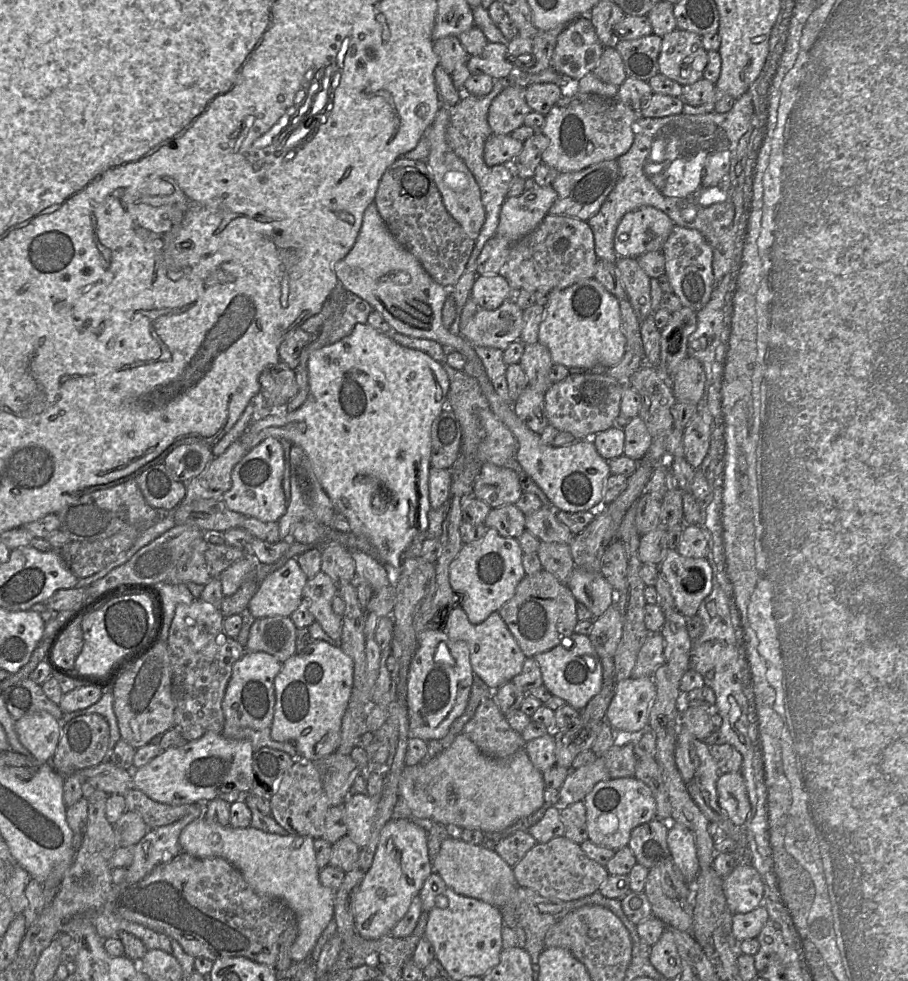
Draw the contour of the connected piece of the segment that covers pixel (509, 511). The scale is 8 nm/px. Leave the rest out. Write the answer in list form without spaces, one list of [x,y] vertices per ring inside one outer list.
[[[507,504],[492,508],[486,517],[484,524],[487,528],[496,529],[503,537],[517,538],[526,530],[525,515],[515,504]]]

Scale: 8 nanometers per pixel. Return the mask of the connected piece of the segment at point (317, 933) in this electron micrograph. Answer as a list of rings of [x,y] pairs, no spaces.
[[[204,817],[190,822],[181,831],[179,844],[182,852],[196,858],[221,857],[236,867],[243,875],[248,885],[259,895],[284,902],[295,914],[298,935],[290,948],[290,958],[293,962],[300,962],[308,958],[329,922],[334,918],[336,892],[321,884],[319,867],[316,863],[314,838],[299,835],[278,835],[258,830],[252,826],[246,828],[232,828],[222,826],[216,822],[207,821]]]

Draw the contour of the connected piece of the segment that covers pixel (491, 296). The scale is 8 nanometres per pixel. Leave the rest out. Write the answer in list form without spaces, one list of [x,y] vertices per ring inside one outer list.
[[[501,275],[477,276],[471,297],[479,308],[496,310],[512,296],[512,288]]]

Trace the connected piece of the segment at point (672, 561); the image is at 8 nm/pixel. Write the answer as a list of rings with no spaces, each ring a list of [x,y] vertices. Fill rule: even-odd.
[[[670,548],[659,571],[669,584],[674,608],[685,618],[698,615],[702,601],[713,587],[713,572],[707,559],[684,557]]]

